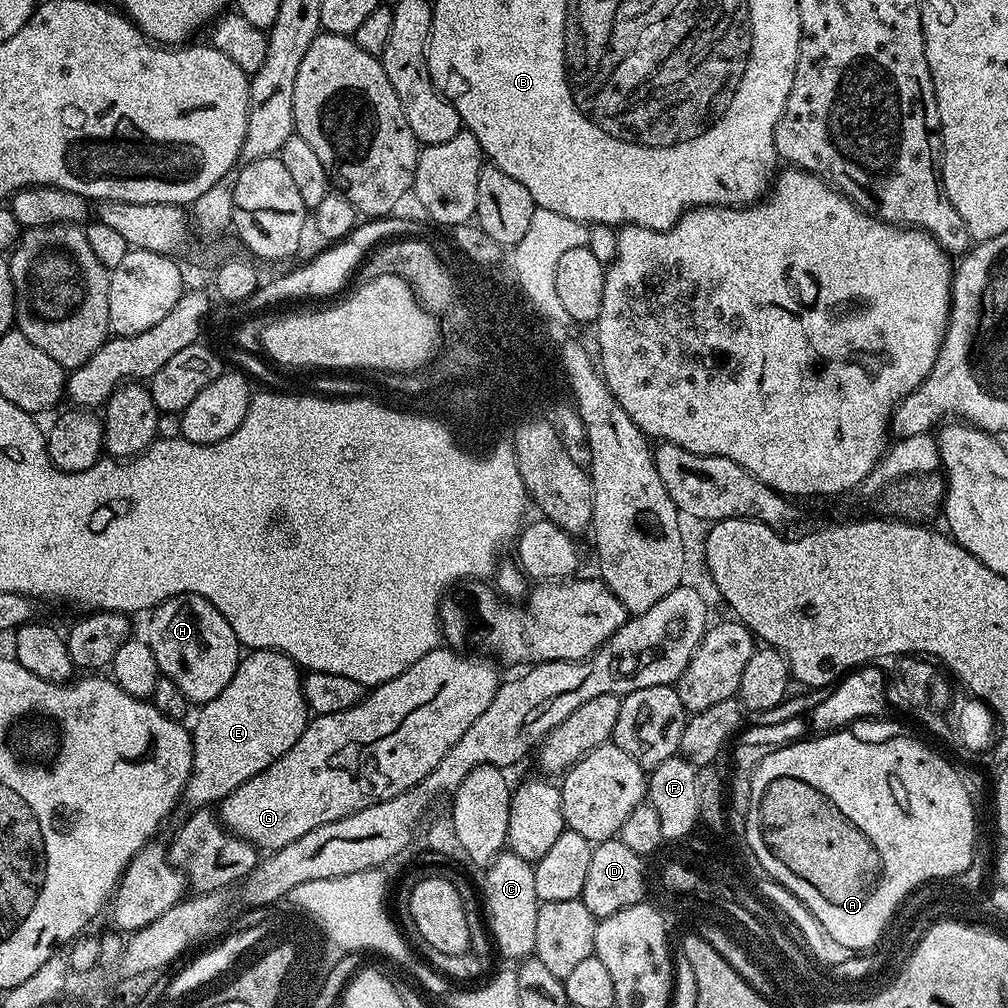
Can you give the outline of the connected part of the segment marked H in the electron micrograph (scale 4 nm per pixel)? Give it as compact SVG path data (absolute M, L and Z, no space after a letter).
M189 592L163 600L151 609L151 616L146 639L150 650L154 650L161 677L174 682L193 705L202 706L218 698L226 690L226 682L234 678L242 659L242 645L230 630L230 622L206 598Z

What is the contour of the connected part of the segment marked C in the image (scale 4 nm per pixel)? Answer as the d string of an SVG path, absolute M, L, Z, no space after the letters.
M505 850L492 859L485 872L488 873L484 876L482 913L495 951L513 962L531 957L536 951L534 930L538 927L538 910L542 903L534 890L533 865Z

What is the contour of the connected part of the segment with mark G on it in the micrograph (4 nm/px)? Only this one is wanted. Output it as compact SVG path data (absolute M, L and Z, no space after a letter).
M437 646L434 650L422 654L422 658L418 658L418 662L414 662L414 666L410 666L402 674L398 674L398 678L390 678L390 682L375 685L364 699L359 700L352 708L342 710L338 714L326 714L309 719L306 730L302 730L302 738L298 738L298 742L294 742L294 746L290 746L290 750L286 750L286 754L282 754L282 758L278 758L270 766L266 766L266 770L254 774L254 778L242 782L242 786L238 786L238 790L234 790L225 800L220 801L218 805L220 823L233 836L249 840L251 844L256 845L257 849L275 850L294 842L295 839L309 833L315 827L346 818L347 815L352 815L364 807L394 798L404 789L419 784L422 778L426 778L426 774L430 774L436 769L438 762L442 762L442 758L446 758L450 746L454 746L454 742L458 742L458 738L462 738L462 734L466 734L469 726L482 715L482 710L486 710L486 706L490 706L490 702L494 702L494 694L502 683L502 675L500 676L499 670L491 664L491 662L493 663L491 659L483 660L482 657L476 655L480 654L465 654L463 651L453 650L447 646Z

